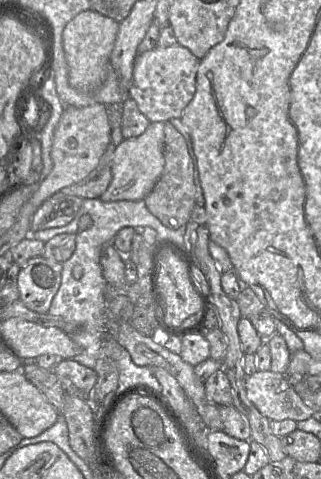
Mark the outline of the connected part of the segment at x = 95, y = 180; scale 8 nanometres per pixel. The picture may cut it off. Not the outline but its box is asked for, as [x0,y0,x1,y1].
[59,144,116,199]

